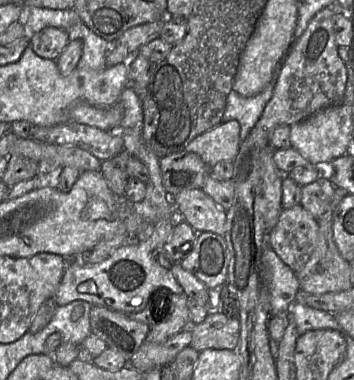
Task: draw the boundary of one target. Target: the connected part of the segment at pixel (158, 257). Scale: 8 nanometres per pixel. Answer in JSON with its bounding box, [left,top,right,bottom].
[53,129,183,314]

